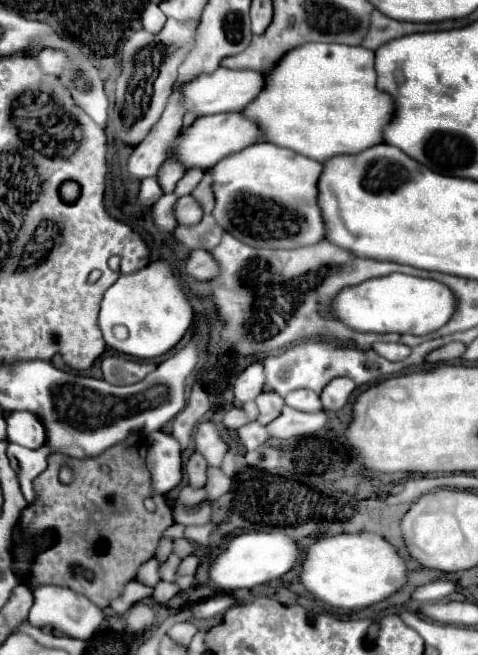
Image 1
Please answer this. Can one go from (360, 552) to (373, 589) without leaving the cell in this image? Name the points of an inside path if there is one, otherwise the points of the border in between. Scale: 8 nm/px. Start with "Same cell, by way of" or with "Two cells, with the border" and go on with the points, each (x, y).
Same cell, by way of (364, 571)

